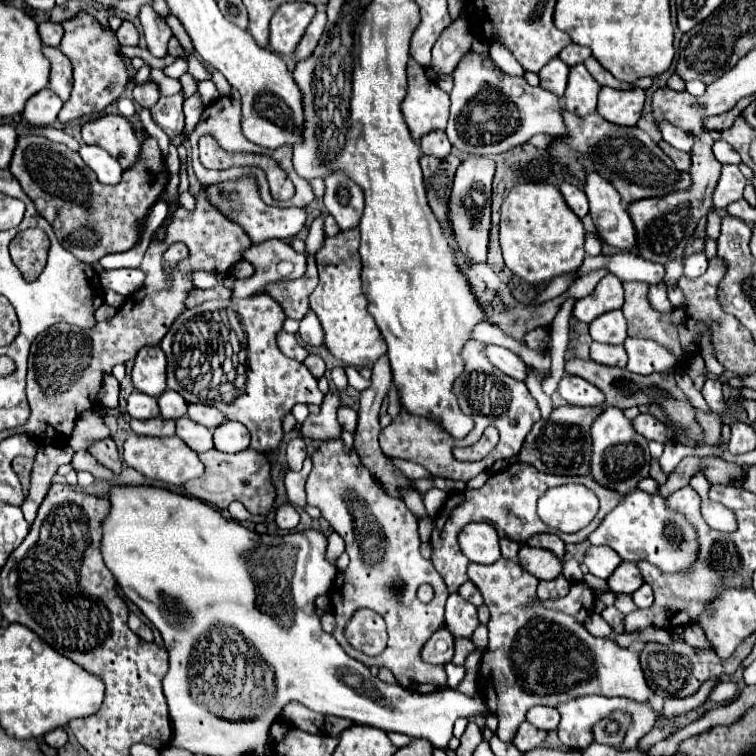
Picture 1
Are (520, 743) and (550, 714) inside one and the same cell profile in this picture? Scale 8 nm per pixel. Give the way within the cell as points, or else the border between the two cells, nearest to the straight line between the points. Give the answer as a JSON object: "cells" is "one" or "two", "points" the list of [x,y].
{"cells":"two","points":[[526,720],[529,723],[531,723],[531,725],[534,725],[535,727],[538,727],[539,729],[548,732]]}

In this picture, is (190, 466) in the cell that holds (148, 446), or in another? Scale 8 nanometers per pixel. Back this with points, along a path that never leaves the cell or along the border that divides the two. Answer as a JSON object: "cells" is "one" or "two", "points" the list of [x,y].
{"cells":"one","points":[[170,451]]}

